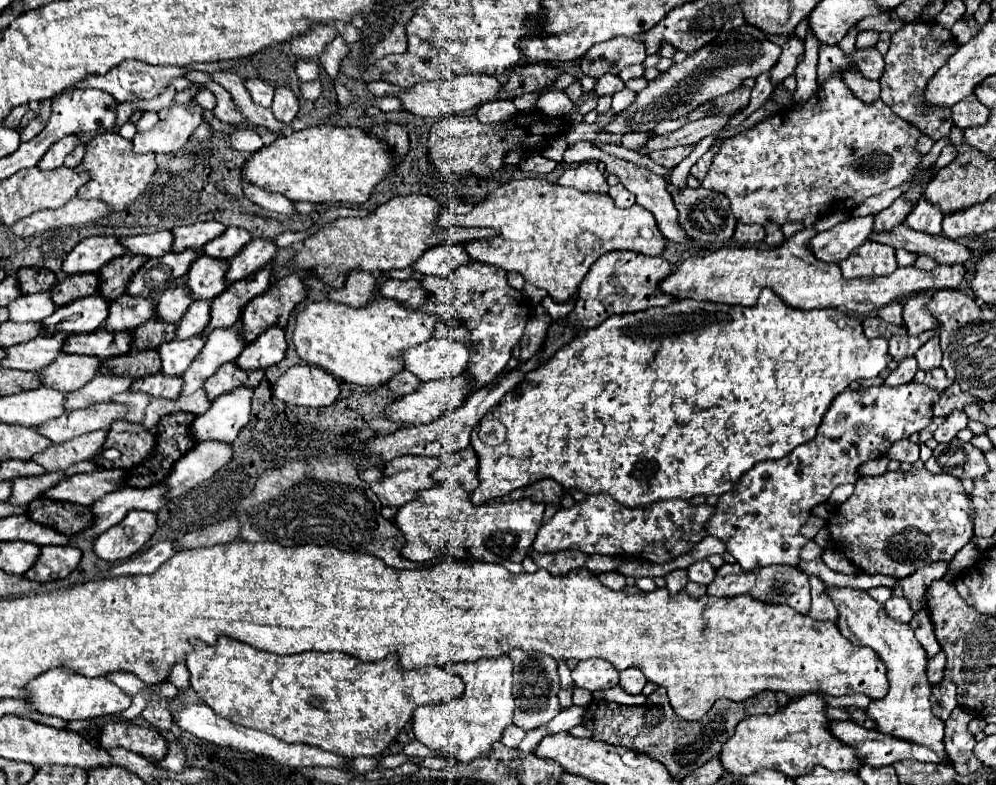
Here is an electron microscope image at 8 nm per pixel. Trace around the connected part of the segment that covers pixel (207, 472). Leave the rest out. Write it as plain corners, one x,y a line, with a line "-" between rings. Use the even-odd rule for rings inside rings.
203,441
193,447
169,475
167,483
167,497
173,499
177,495
187,493
201,481
211,479
221,467
225,467
233,459
233,445
225,441

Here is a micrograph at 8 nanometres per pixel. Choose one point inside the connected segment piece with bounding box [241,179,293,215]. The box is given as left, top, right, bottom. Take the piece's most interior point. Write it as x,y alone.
276,202

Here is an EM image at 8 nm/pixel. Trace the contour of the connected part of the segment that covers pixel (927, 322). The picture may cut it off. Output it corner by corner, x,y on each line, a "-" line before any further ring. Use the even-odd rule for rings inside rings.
919,293
907,299
905,307
903,307
903,323
909,331
909,335
919,335
923,331
939,331
939,323
935,321
935,317
929,313
929,309
925,309
929,303
929,297

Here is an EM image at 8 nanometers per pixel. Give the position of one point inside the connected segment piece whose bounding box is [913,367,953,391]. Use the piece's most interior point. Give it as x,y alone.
936,379

